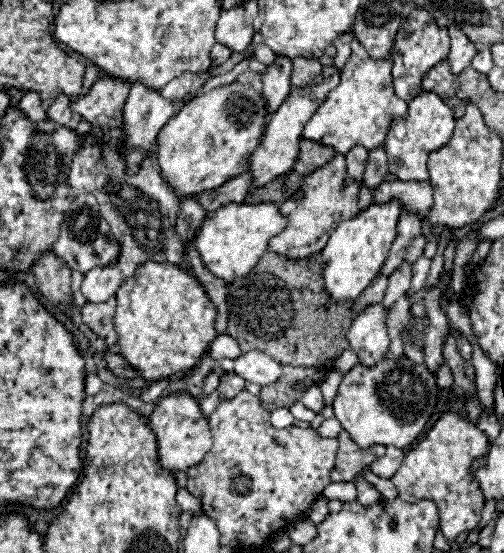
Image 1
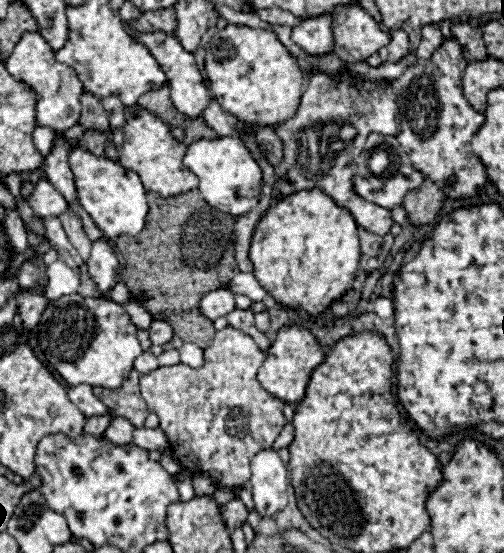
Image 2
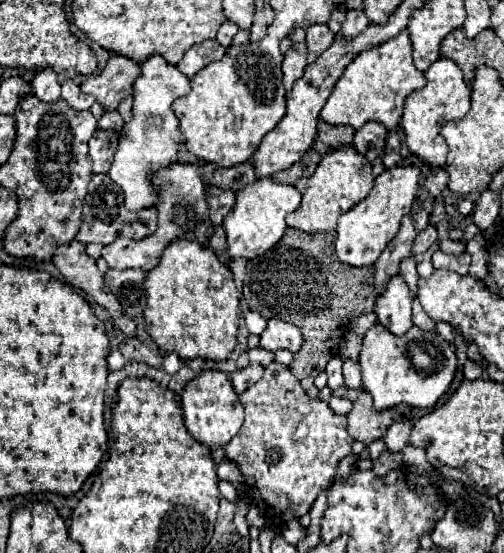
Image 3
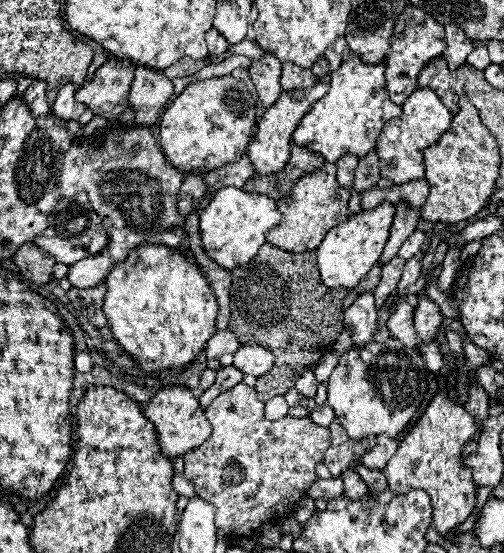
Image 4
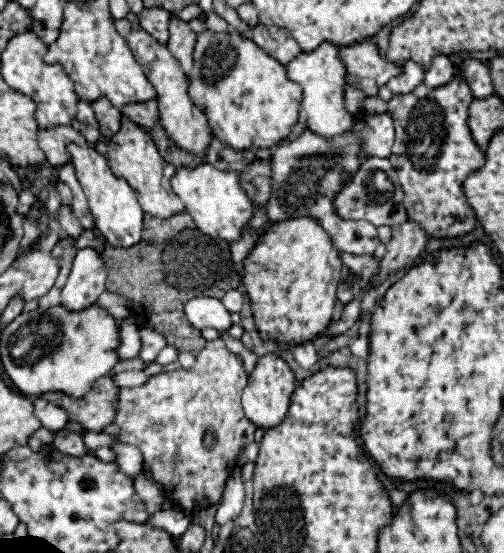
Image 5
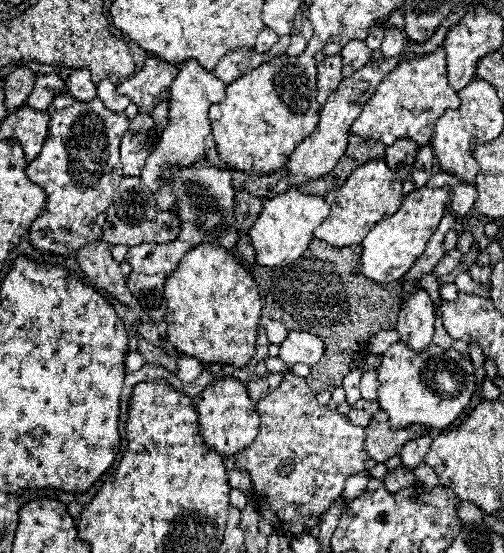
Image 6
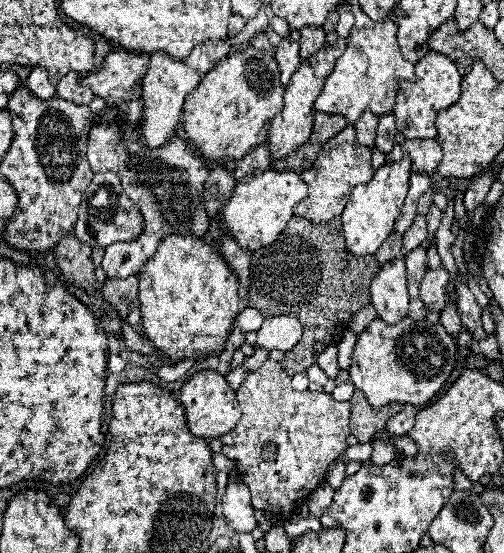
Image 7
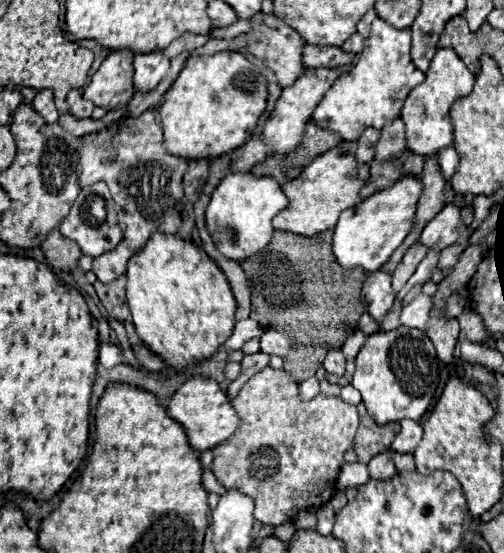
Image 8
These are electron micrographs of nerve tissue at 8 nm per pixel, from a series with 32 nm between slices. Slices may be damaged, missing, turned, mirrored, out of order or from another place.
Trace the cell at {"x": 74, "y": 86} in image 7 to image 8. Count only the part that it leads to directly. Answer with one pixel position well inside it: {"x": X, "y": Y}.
{"x": 82, "y": 108}

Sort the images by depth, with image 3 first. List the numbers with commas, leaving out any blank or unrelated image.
3, 6, 5, 7, 1, 4, 2, 8

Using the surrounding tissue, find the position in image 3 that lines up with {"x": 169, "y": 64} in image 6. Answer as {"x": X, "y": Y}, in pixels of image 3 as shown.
{"x": 133, "y": 59}

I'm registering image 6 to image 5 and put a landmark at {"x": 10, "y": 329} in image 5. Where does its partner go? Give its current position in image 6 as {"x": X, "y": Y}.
{"x": 470, "y": 367}

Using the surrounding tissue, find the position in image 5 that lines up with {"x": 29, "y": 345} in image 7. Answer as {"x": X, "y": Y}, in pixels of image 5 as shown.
{"x": 452, "y": 316}

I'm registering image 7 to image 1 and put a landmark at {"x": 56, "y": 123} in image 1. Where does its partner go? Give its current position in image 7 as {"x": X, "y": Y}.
{"x": 67, "y": 100}

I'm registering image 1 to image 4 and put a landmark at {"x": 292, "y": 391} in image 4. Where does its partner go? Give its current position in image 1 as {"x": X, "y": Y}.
{"x": 298, "y": 402}

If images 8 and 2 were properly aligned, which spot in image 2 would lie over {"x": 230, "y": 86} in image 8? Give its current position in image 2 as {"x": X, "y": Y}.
{"x": 237, "y": 56}

